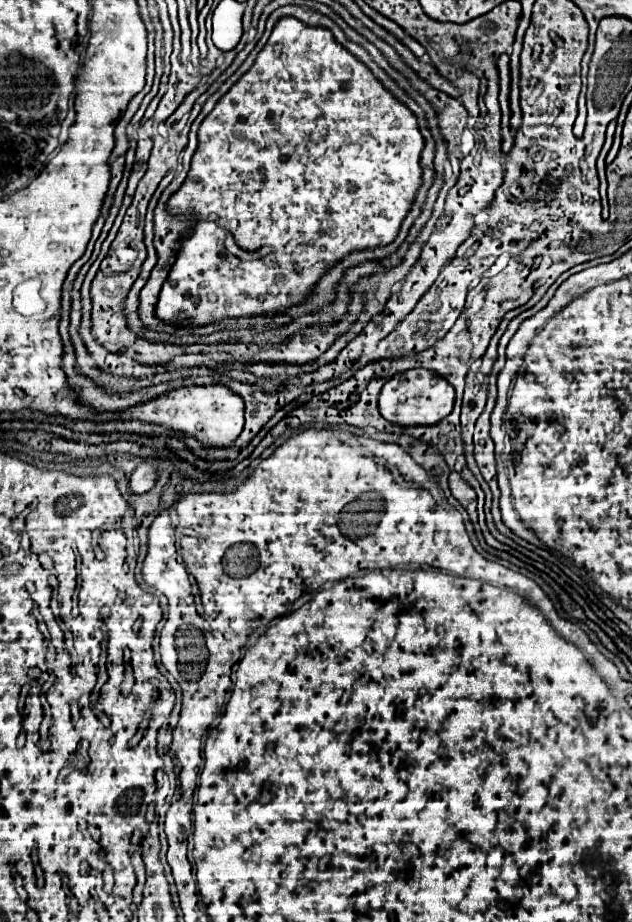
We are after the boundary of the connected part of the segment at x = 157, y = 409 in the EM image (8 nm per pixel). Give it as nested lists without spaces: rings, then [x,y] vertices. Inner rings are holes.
[[[201,385],[201,387],[181,387],[181,389],[173,389],[169,393],[163,393],[147,403],[141,403],[133,409],[125,409],[119,411],[117,415],[127,415],[131,419],[137,421],[145,421],[145,423],[155,423],[155,425],[163,425],[175,431],[183,431],[193,435],[197,441],[205,443],[205,445],[231,445],[241,429],[243,429],[243,411],[245,411],[245,403],[243,399],[233,393],[229,387],[225,385]]]

